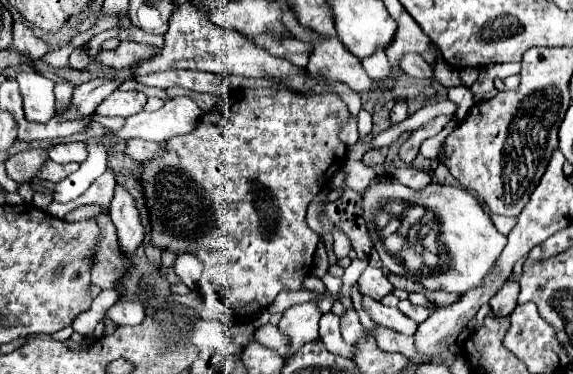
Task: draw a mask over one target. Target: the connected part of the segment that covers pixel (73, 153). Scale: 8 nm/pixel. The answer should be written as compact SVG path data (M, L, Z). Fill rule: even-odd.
M65 142L49 148L49 158L57 164L67 164L67 162L83 162L87 158L87 148L83 142Z

